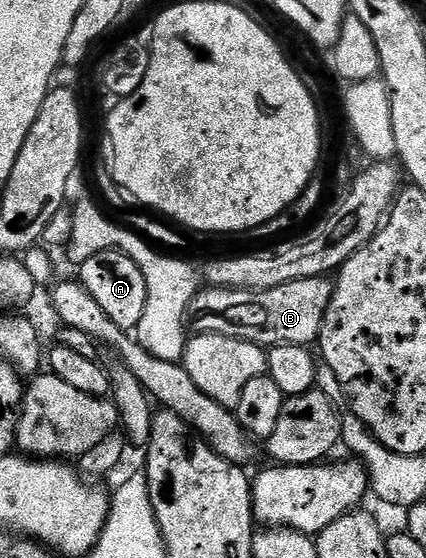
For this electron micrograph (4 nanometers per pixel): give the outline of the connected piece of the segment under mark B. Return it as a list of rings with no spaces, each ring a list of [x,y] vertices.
[[[326,277],[300,279],[272,287],[266,291],[247,289],[199,288],[198,294],[188,303],[186,320],[195,325],[198,333],[219,333],[236,339],[251,341],[263,347],[271,345],[313,346],[317,342],[324,311],[334,294],[335,282]]]

